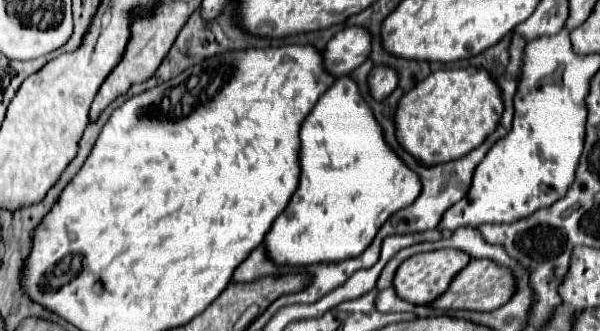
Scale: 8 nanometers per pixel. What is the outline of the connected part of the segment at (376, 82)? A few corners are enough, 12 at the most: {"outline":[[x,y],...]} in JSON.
{"outline":[[377,65],[369,73],[371,95],[389,97],[399,85],[393,67]]}

